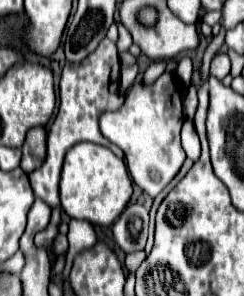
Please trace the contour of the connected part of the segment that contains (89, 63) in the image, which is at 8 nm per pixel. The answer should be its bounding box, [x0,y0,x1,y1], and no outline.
[30,40,124,208]

